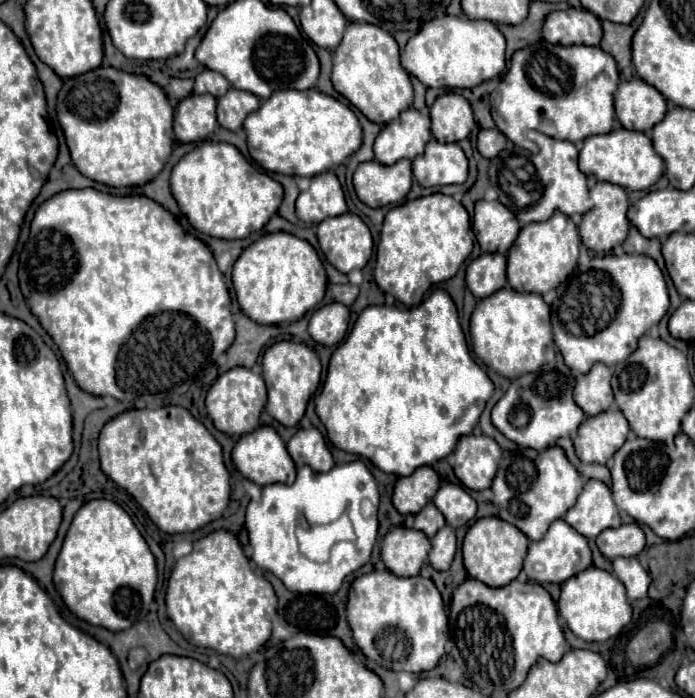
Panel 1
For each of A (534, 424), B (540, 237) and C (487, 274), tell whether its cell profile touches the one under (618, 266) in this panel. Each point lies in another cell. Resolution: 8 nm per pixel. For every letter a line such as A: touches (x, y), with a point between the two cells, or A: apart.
A: touches (568, 366)
B: touches (565, 279)
C: apart

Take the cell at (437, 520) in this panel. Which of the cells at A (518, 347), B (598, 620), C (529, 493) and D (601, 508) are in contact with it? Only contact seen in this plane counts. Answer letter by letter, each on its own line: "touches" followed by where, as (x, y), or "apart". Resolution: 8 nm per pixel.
A: apart
B: apart
C: apart
D: apart

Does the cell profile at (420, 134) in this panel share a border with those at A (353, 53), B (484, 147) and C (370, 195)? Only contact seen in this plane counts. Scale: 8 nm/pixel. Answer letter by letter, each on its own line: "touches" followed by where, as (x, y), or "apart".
A: touches (398, 116)
B: apart
C: touches (392, 163)

